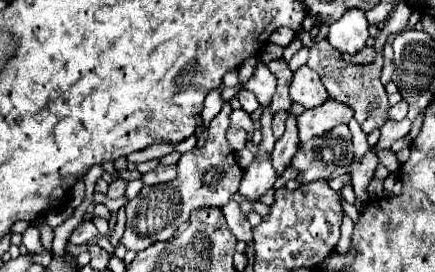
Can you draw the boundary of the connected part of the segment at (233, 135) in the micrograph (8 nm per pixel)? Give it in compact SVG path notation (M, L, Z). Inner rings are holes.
M230 127L228 131L226 131L226 139L228 139L228 143L230 143L230 147L234 149L234 151L240 151L240 149L244 149L246 147L246 131L242 131L242 129L236 129L236 127Z

